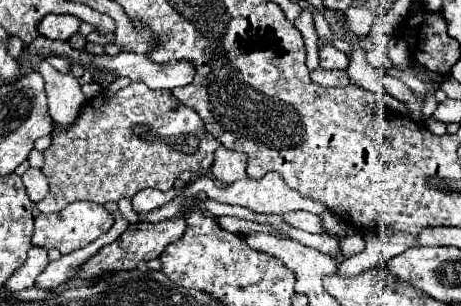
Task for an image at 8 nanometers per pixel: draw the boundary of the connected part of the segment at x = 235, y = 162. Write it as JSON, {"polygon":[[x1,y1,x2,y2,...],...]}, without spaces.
{"polygon":[[225,146,217,148,215,152,215,160,211,166,213,176,223,182,223,184,233,184,235,180,243,180,247,178,247,156,235,150,229,150]]}

